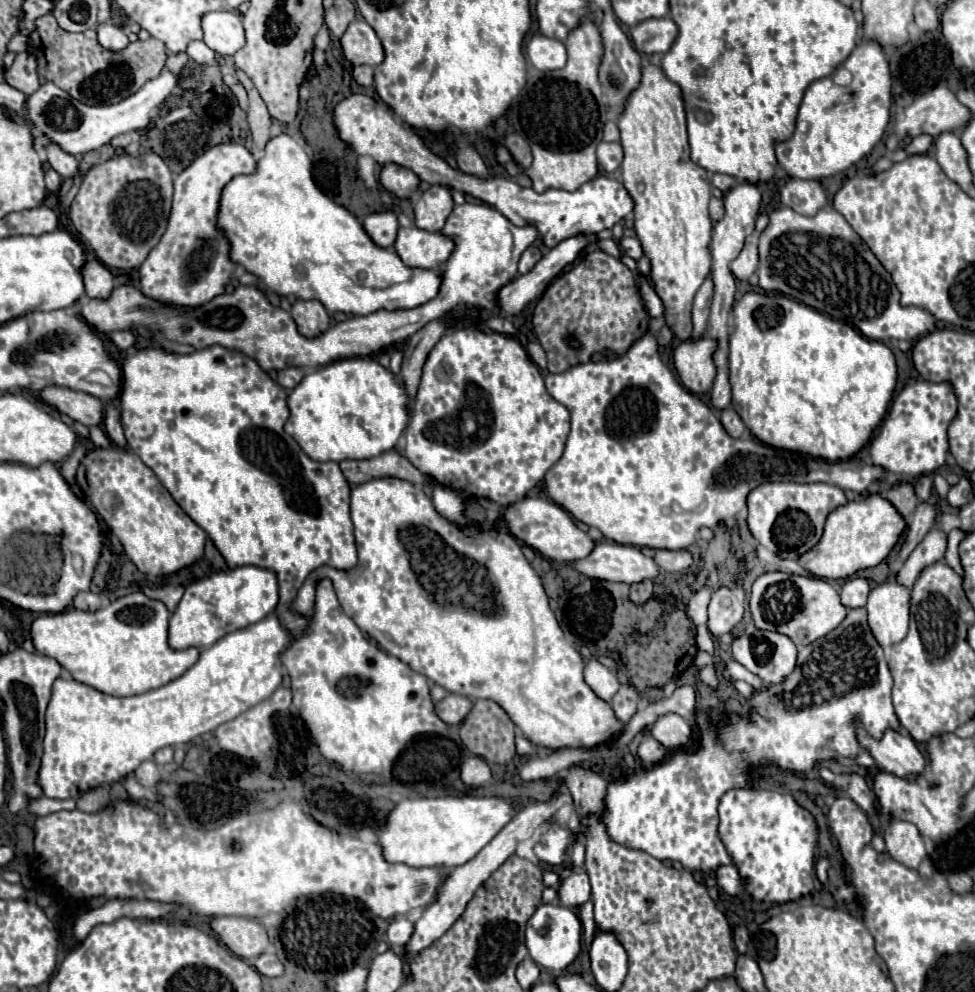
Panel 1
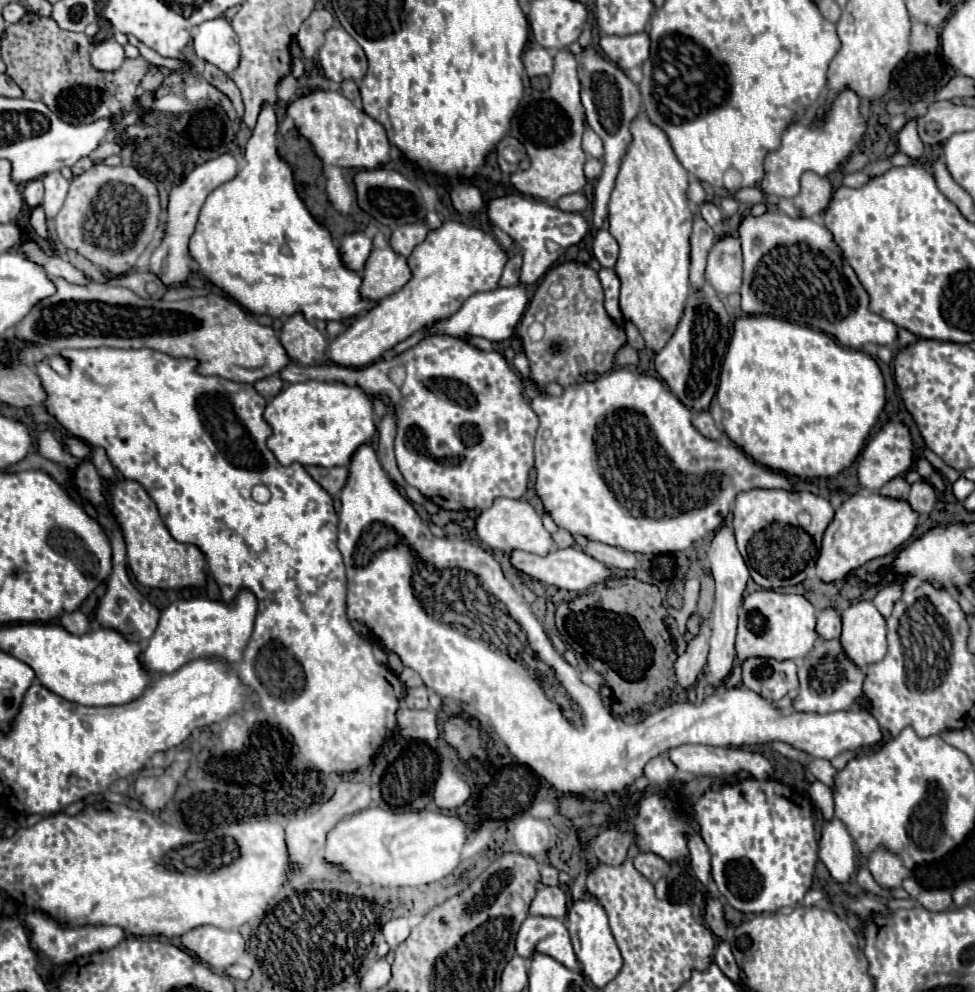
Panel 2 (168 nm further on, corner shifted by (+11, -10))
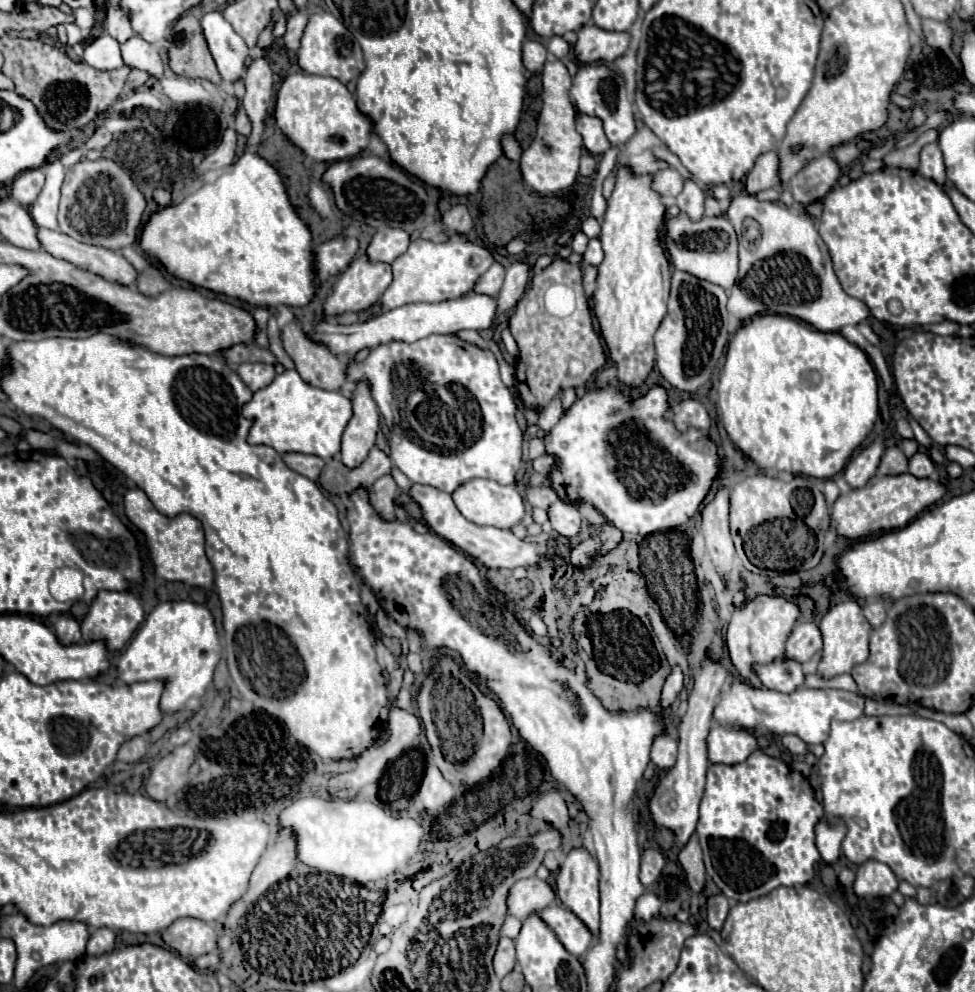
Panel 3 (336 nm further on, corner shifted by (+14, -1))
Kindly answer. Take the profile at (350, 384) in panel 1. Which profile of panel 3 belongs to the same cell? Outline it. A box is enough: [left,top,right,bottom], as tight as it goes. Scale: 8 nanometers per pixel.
[244,370,354,458]

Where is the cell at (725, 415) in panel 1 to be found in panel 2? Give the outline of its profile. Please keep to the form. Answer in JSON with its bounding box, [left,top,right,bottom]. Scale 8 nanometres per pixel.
[693,411,721,439]

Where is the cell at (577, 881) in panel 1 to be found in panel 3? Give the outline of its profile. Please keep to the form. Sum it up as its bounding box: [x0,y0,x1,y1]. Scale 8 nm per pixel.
[508,878,556,918]

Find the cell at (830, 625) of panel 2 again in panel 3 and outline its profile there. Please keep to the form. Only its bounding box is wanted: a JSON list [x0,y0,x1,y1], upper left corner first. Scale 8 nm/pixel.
[786,622,822,662]

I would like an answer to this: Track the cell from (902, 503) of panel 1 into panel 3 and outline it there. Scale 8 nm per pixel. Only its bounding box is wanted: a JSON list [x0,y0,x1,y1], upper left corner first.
[878,446,908,476]

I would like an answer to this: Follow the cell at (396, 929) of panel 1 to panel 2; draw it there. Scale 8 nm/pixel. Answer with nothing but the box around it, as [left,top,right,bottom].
[383,917,409,949]

